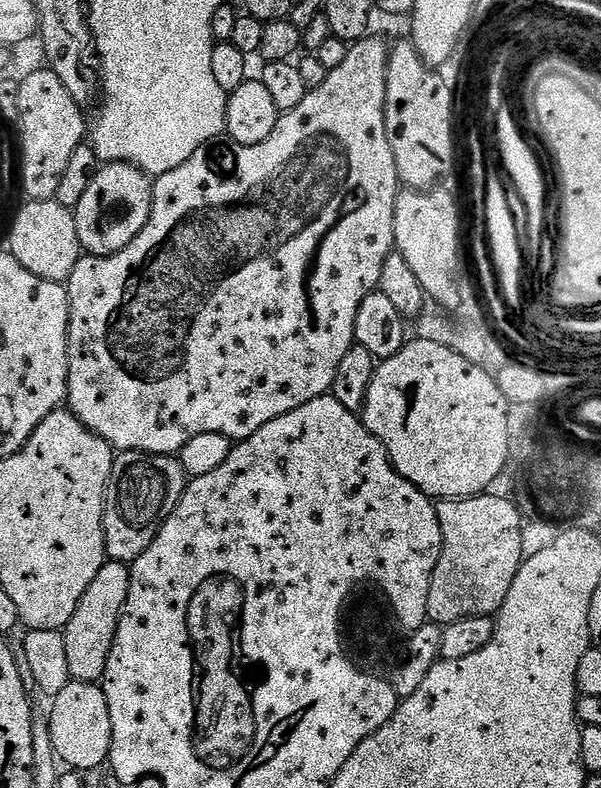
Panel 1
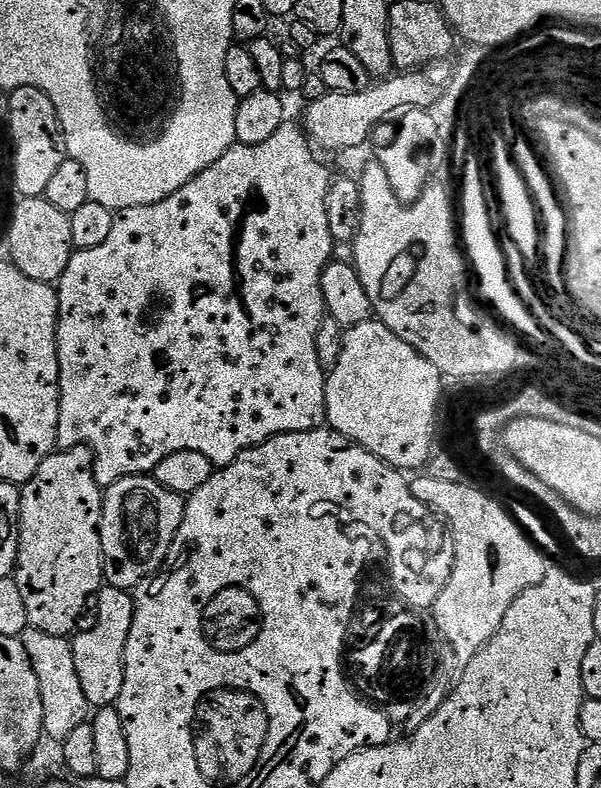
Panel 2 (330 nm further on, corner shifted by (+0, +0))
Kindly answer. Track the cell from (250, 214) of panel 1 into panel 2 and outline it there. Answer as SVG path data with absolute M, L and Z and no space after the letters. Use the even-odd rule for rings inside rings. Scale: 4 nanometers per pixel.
M286 122L282 126L278 126L278 131L267 142L258 142L258 146L239 142L233 144L230 150L226 150L226 154L222 154L222 158L218 158L218 162L214 162L214 166L206 166L206 170L202 170L202 174L190 178L190 182L186 182L186 186L182 186L182 190L174 190L174 194L162 198L162 202L154 202L150 206L134 206L115 213L114 230L110 230L110 235L106 237L106 242L102 242L102 246L73 251L70 262L58 281L60 325L56 335L56 349L60 363L60 413L58 414L60 425L58 426L56 443L61 449L79 448L81 446L91 448L94 457L92 469L101 489L106 490L114 482L118 482L127 476L143 476L152 473L158 466L158 462L162 462L162 458L167 458L169 454L178 454L178 450L198 450L198 454L206 454L206 458L210 458L210 462L216 468L224 468L230 462L234 462L234 458L238 458L238 454L242 454L278 434L305 432L306 430L325 427L328 419L326 390L324 389L326 369L318 362L318 330L326 319L320 283L322 282L324 267L330 263L334 256L334 253L332 253L334 241L330 234L330 222L326 219L326 198L334 176L333 173L328 173L327 166L319 158L321 159L314 151L303 127L299 123Z

